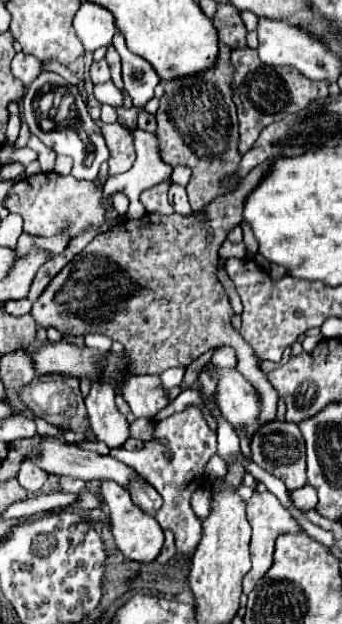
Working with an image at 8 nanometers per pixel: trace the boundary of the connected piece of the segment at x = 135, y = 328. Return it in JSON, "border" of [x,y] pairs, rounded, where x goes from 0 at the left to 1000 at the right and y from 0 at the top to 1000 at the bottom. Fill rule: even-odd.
{"border":[[[795,253],[766,266],[749,266],[708,292],[673,304],[673,311],[649,311],[649,317],[626,317],[602,337],[561,340],[550,346],[532,343],[421,343],[404,353],[374,353],[310,375],[287,375],[228,410],[199,420],[187,433],[175,433],[152,452],[135,458],[135,465],[117,471],[117,478],[94,490],[94,506],[111,519],[129,526],[158,522],[175,532],[205,532],[216,538],[251,538],[251,535],[304,535],[327,545],[345,545],[363,551],[363,561],[380,567],[380,593],[392,599],[474,599],[491,590],[509,587],[550,587],[596,564],[661,551],[690,561],[696,587],[690,593],[719,603],[743,622],[760,631],[766,641],[766,660],[760,660],[760,679],[789,676],[807,670],[807,641],[813,631],[778,609],[772,596],[754,590],[743,561],[719,545],[702,542],[702,535],[678,526],[673,510],[684,506],[684,497],[667,484],[667,474],[632,442],[637,436],[637,397],[661,385],[667,372],[708,356],[708,324],[719,321],[719,311],[766,292],[766,285],[784,279],[795,266]]]}

